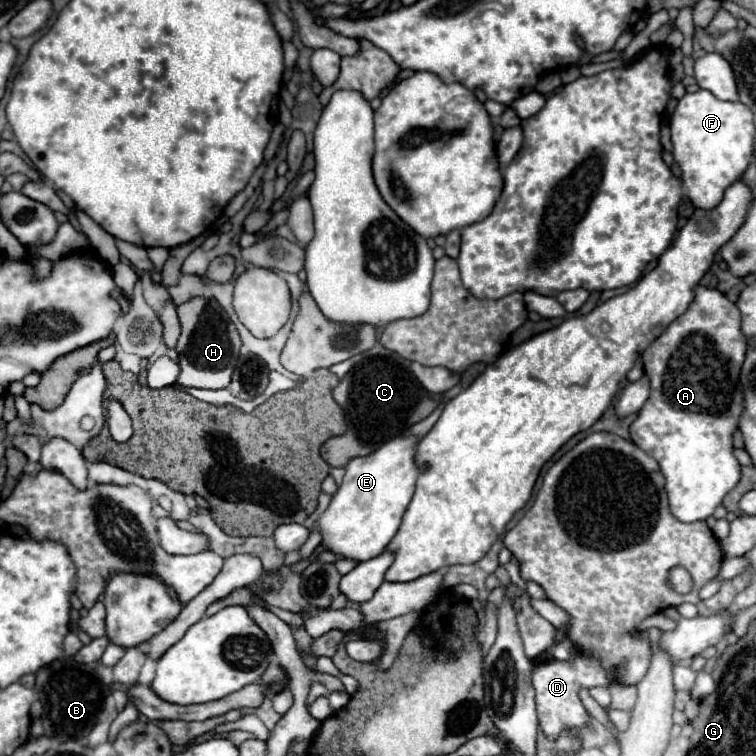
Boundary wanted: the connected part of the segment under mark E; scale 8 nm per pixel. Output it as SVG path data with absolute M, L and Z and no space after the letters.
M395 437L371 455L349 461L343 483L313 525L321 535L325 551L353 561L367 561L383 553L401 525L401 517L415 491L417 475L423 471L423 467L415 465L415 445L415 437Z

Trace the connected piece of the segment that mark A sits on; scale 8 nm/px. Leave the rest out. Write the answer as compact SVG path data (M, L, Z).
M697 285L695 297L689 309L677 317L645 351L643 365L649 375L651 395L631 423L631 441L651 455L659 463L659 471L665 477L665 491L671 513L683 521L705 521L721 505L721 499L741 479L739 461L733 457L731 435L739 425L743 411L741 389L735 387L739 381L739 369L745 359L747 343L741 335L741 315L735 303L731 303L721 291Z

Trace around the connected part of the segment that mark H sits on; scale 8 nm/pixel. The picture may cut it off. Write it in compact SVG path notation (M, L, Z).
M193 297L177 307L181 319L181 337L177 343L179 353L179 379L177 385L181 387L199 387L199 389L225 389L231 383L233 367L239 359L241 339L237 329L233 327L231 319L219 307L215 299Z

